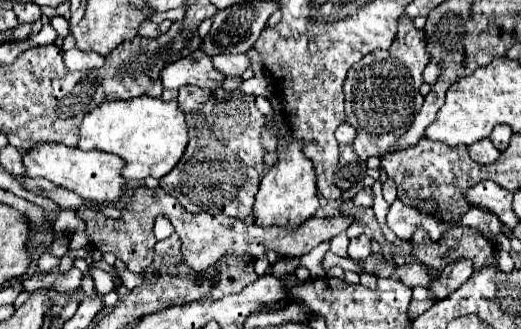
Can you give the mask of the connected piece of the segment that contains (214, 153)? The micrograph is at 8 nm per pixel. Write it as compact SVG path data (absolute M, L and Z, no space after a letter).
M197 86L179 88L179 108L185 112L189 124L189 144L179 160L179 164L161 178L161 188L175 196L181 206L189 212L209 212L209 214L225 214L241 218L243 222L253 222L253 200L265 174L263 156L265 150L259 144L259 134L265 126L265 116L255 106L255 96L241 94L241 90L207 90Z

